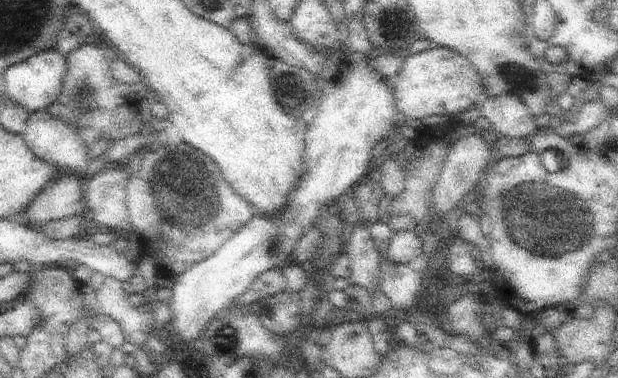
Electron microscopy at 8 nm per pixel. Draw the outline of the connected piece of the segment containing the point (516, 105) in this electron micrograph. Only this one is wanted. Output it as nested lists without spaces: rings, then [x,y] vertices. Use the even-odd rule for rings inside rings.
[[[505,93],[489,98],[480,106],[482,116],[491,122],[493,130],[505,137],[520,139],[533,137],[537,117],[518,94]]]

